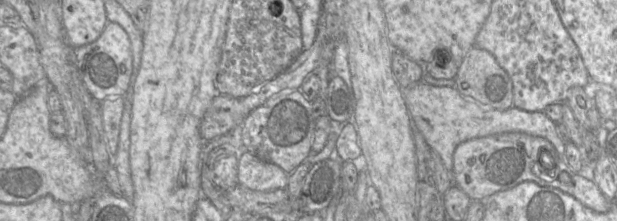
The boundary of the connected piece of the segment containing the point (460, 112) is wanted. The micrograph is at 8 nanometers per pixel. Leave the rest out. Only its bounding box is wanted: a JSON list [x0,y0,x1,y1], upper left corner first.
[403,81,566,175]

